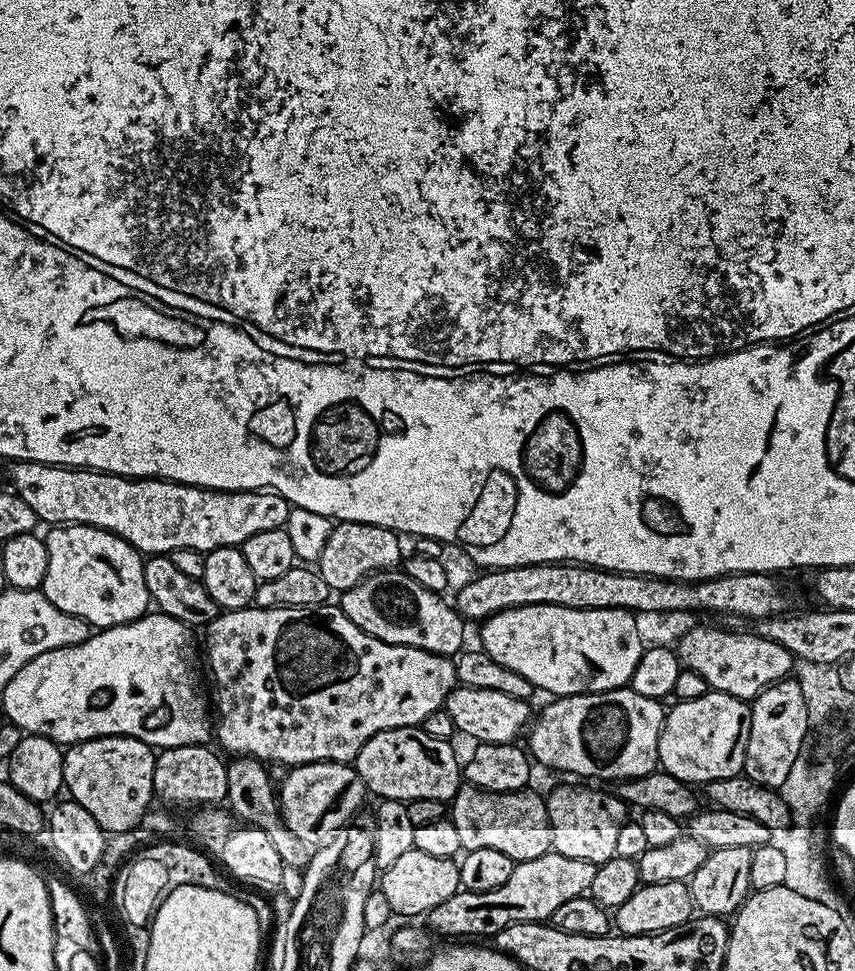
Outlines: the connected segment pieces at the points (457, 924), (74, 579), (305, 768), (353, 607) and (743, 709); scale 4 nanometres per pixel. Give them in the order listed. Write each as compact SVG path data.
M553 850L538 858L517 862L508 881L498 886L498 890L455 892L426 914L426 924L429 929L437 928L448 936L456 936L452 938L495 938L511 924L551 921L558 906L570 902L570 898L585 895L591 889L595 873L595 864L582 858L566 858Z
M85 524L52 526L44 536L48 551L44 597L58 610L82 618L93 629L128 624L149 611L145 557L118 534Z
M319 760L313 764L297 764L289 772L292 773L278 784L278 811L284 825L309 846L335 837L364 804L364 780L351 763Z
M404 570L372 572L339 597L338 606L366 634L387 644L401 644L439 656L455 657L465 647L466 621L438 592L426 590Z
M711 690L702 694L702 698L681 700L673 705L667 709L658 738L659 767L692 786L707 786L712 780L741 775L752 725L751 707L730 694Z

